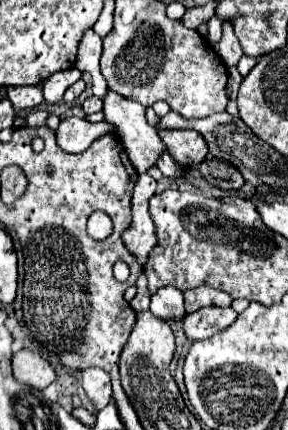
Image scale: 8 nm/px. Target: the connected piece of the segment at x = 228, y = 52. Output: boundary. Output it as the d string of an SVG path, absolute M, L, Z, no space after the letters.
M226 21L222 27L222 39L214 45L214 51L222 58L227 67L238 65L240 58L244 55L238 37L232 31L232 25Z

